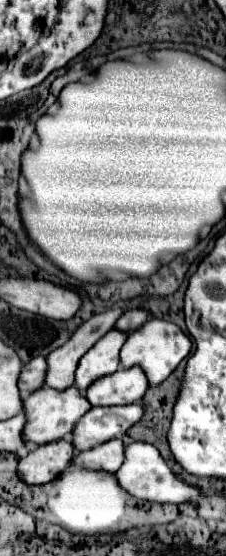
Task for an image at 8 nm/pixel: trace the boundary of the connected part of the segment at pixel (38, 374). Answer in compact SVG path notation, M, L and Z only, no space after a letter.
M42 356L32 358L28 364L22 366L20 378L18 378L18 388L20 392L34 392L44 384L44 370L46 370L46 360Z

